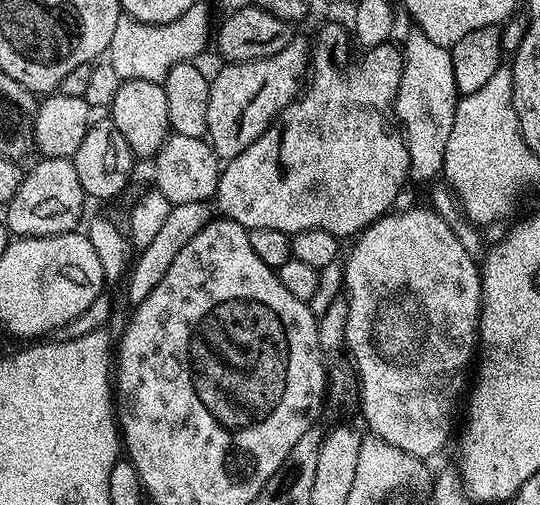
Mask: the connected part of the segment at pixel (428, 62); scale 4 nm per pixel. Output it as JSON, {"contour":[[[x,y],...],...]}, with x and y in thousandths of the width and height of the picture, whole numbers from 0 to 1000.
{"contour":[[[763,57],[759,65],[761,85],[754,91],[756,101],[746,107],[746,162],[731,184],[728,226],[743,251],[746,271],[754,275],[756,354],[769,364],[798,364],[819,347],[824,291],[839,251],[843,208],[854,188],[841,162],[833,97],[817,87],[802,87],[794,71],[772,57]]]}

